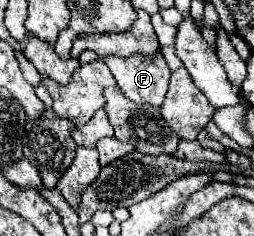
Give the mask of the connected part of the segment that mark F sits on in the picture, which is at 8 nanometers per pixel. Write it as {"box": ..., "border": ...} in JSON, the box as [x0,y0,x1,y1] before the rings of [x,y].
{"box":[104,53,170,107],"border":[[[160,53],[154,57],[146,55],[132,55],[126,59],[104,57],[104,63],[112,71],[118,89],[130,101],[140,105],[148,103],[154,107],[162,105],[170,81],[170,69]]]}

